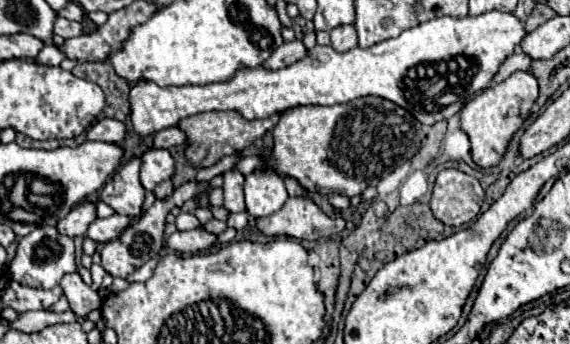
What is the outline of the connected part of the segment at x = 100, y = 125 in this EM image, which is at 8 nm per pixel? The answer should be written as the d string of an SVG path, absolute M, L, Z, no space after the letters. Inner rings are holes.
M104 117L104 119L96 121L96 123L88 129L86 137L88 137L90 141L104 141L104 143L114 143L114 145L118 145L118 143L122 143L122 139L124 139L124 123L122 123L122 121L116 121L116 119Z

